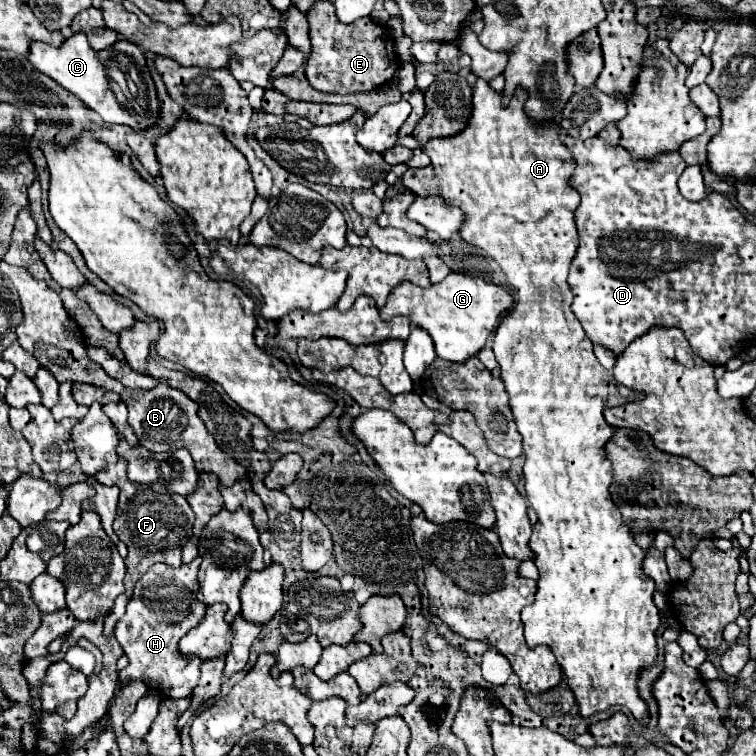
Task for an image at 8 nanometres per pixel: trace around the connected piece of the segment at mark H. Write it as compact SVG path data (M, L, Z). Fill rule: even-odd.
M199 556L179 568L155 564L137 580L127 612L115 626L115 638L129 658L129 666L119 672L121 682L127 682L127 678L139 678L147 686L153 686L163 696L171 698L187 698L195 688L201 660L185 658L177 644L205 616L205 604L197 600L199 564Z

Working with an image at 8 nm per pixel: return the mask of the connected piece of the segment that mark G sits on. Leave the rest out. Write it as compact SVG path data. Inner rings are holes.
M449 274L443 282L433 284L431 288L419 288L411 282L399 284L387 300L387 304L379 310L383 320L393 316L407 316L411 322L425 332L435 342L437 356L447 362L467 362L477 356L485 346L489 334L497 328L499 318L509 312L513 306L513 298L501 286L489 284L483 278L473 278L465 274Z

